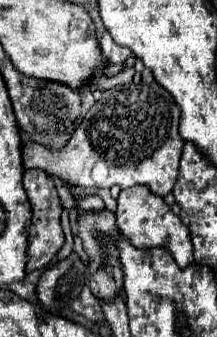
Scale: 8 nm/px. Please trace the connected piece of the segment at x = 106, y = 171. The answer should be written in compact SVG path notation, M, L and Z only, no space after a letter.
M131 83L103 91L63 149L51 151L39 143L23 143L23 167L43 169L79 187L147 185L165 197L177 179L183 139L179 137L179 107L159 83Z

